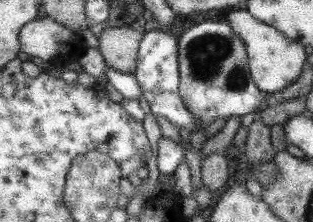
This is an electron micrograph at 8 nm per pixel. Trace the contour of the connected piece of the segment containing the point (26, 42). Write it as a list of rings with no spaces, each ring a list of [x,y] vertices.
[[[46,16],[26,22],[18,33],[20,51],[29,59],[44,61],[48,66],[61,50],[69,48],[71,39],[75,39],[76,44],[81,42],[78,34]]]

